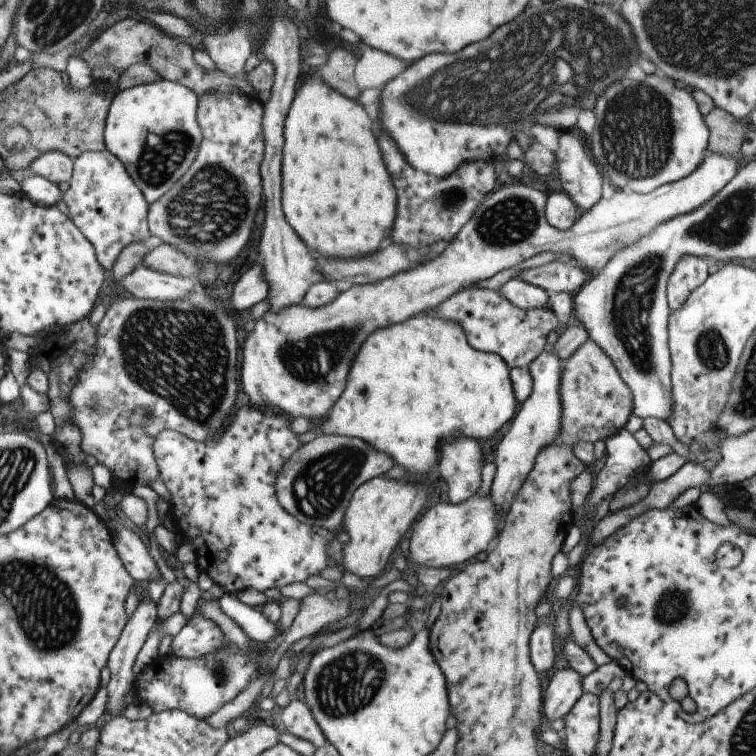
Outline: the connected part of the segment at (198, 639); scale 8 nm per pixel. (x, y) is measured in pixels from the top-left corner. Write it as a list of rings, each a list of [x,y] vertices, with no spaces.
[[[198,615],[191,616],[182,630],[171,640],[171,653],[179,659],[197,659],[206,653],[214,653],[216,649],[225,645],[223,634],[211,620]]]

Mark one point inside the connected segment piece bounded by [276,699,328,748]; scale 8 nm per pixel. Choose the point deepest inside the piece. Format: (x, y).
(295, 719)

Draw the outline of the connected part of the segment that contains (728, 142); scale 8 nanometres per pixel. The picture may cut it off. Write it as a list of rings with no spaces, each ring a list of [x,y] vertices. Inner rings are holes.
[[[716,107],[704,117],[704,122],[708,129],[708,151],[729,157],[740,153],[746,136],[746,128],[741,122]]]

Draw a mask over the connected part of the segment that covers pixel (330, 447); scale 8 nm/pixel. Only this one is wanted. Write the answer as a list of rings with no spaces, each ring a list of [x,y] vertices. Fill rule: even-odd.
[[[340,435],[317,436],[311,442],[299,446],[289,460],[281,466],[275,478],[274,496],[279,506],[306,526],[323,528],[332,533],[339,543],[346,536],[339,532],[339,522],[353,492],[363,482],[386,473],[393,462],[382,453],[371,449],[357,438]]]

